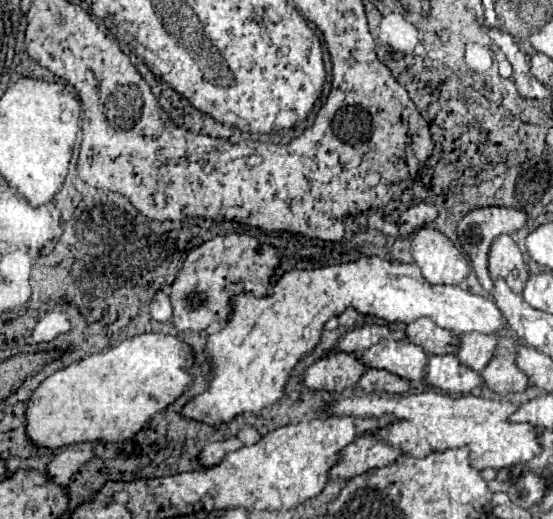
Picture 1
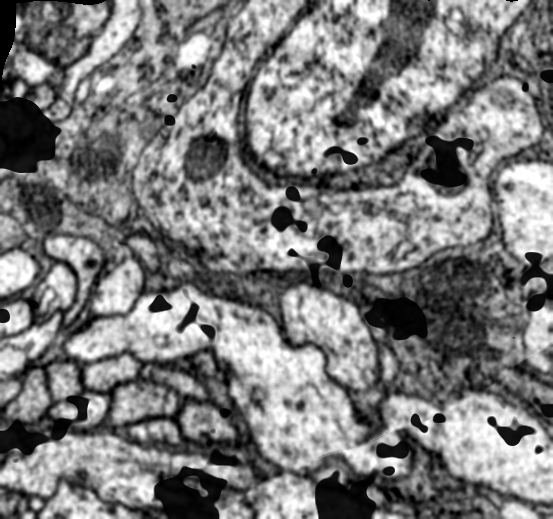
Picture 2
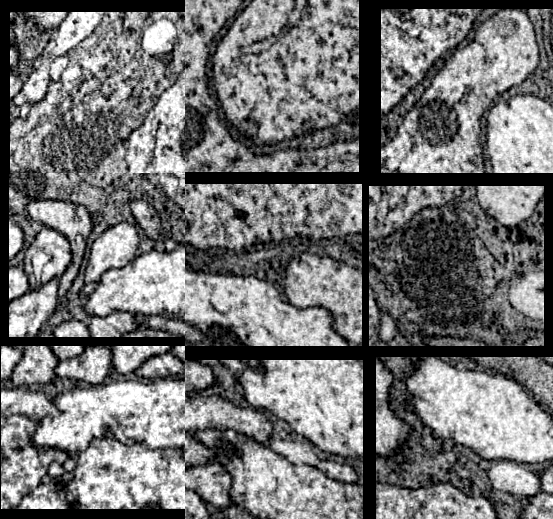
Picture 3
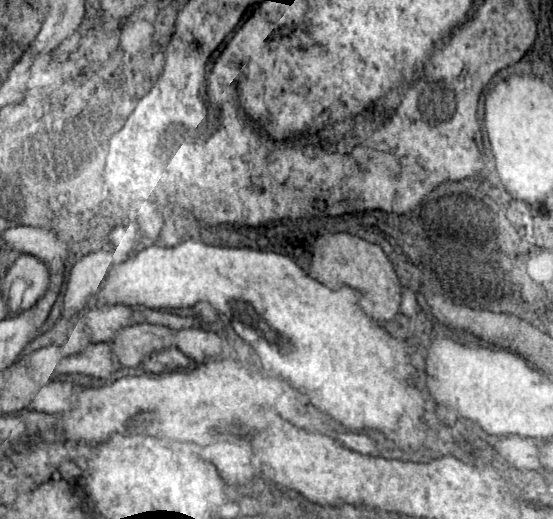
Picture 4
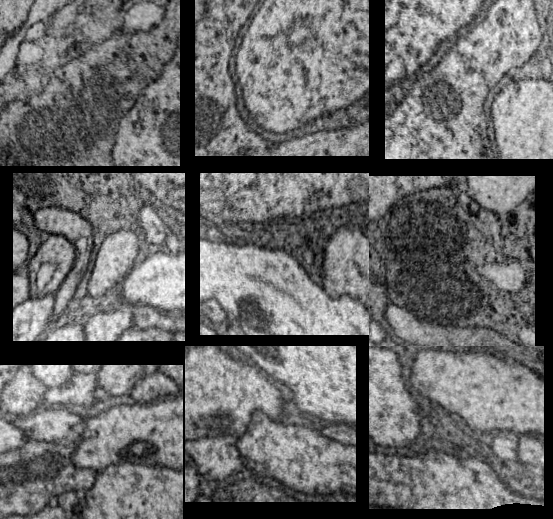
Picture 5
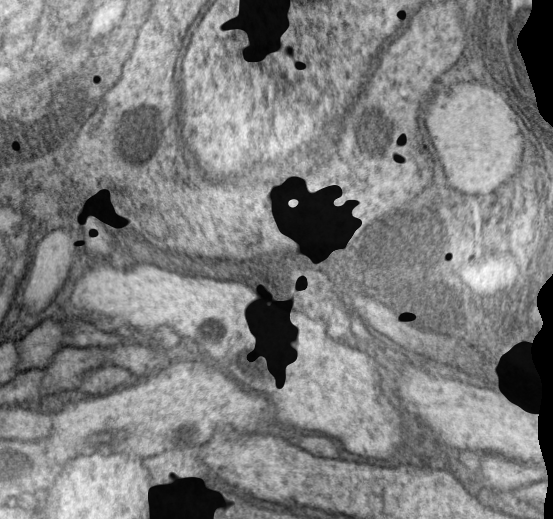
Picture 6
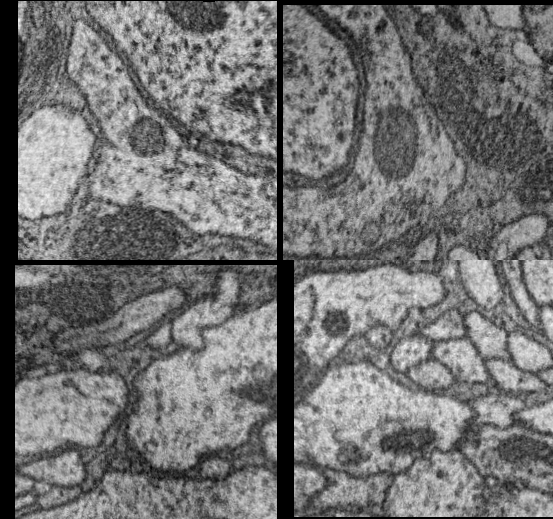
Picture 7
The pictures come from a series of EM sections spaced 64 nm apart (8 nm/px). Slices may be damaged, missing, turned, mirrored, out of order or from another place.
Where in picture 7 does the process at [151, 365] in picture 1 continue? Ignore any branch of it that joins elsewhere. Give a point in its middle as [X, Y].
[73, 410]

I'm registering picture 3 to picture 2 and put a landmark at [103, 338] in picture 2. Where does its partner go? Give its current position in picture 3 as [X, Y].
[107, 297]

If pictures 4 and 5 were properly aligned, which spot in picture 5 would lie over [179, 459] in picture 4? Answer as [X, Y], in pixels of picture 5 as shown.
[171, 490]

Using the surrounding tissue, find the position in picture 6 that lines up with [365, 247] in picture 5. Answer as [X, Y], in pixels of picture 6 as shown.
[312, 275]

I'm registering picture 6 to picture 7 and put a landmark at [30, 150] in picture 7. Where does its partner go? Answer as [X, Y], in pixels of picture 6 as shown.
[490, 122]

